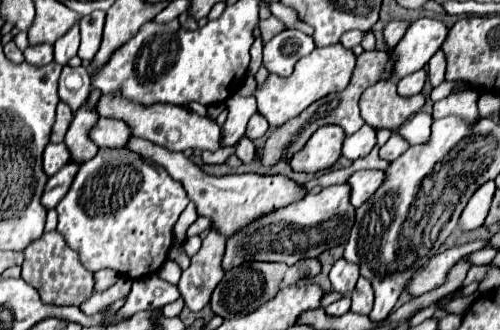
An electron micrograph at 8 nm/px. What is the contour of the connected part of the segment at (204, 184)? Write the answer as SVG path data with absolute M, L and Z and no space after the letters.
M131 137L129 145L125 145L129 151L141 153L141 157L151 159L153 163L161 165L167 169L167 173L181 181L181 185L185 187L189 199L195 203L197 215L203 217L211 217L213 219L213 229L217 229L219 233L231 237L237 229L241 229L243 225L251 223L253 217L261 217L273 209L285 207L293 201L297 201L301 195L305 195L303 187L297 185L295 181L283 177L283 175L255 175L255 173L243 173L243 175L225 175L225 177L213 177L201 171L201 167L197 167L185 153L175 153L169 151L161 145L155 145L151 141L139 139L139 137Z

